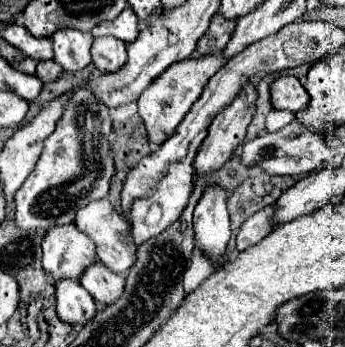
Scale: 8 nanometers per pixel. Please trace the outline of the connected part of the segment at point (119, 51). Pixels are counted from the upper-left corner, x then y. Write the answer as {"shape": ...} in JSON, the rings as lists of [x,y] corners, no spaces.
{"shape":[[[110,36],[98,38],[92,44],[92,60],[100,72],[118,72],[128,62],[126,44]]]}

